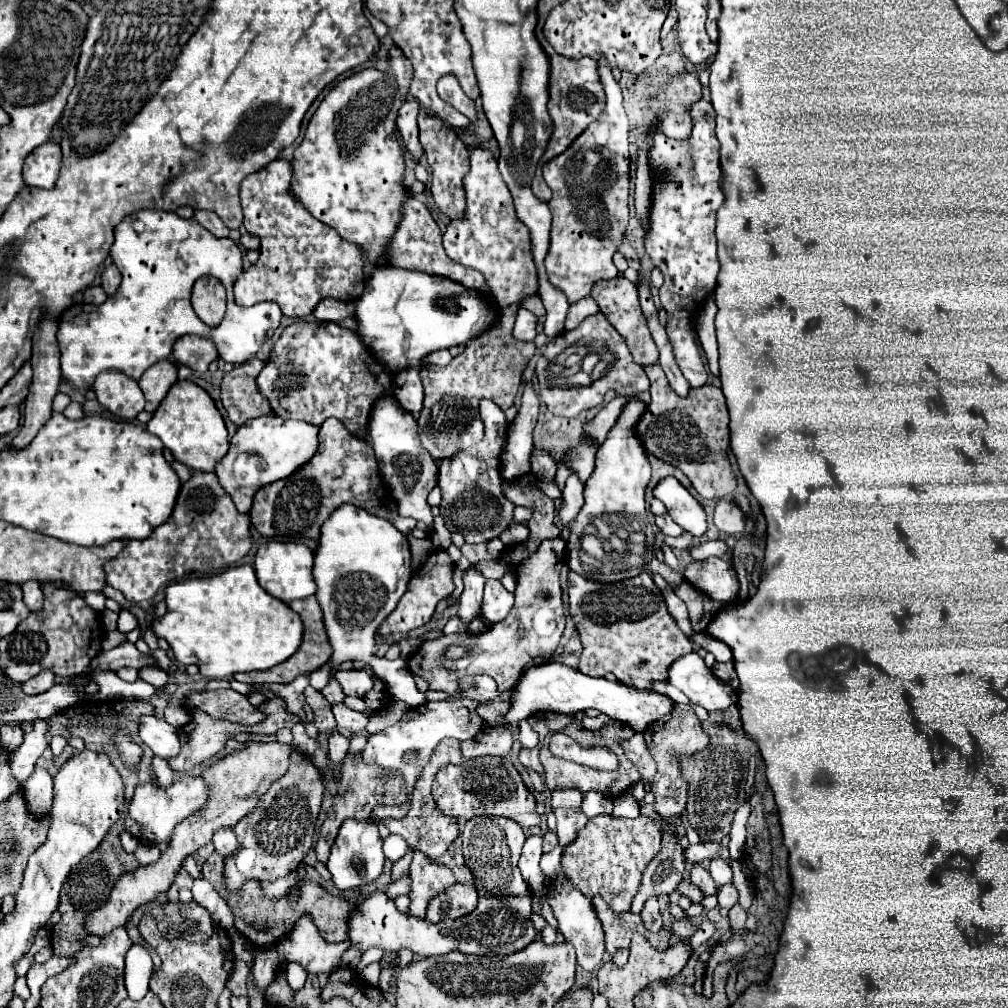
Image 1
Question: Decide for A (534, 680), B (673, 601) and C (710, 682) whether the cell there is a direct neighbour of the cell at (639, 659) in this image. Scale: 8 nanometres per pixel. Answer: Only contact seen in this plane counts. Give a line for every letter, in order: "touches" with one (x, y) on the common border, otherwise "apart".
A: touches (632, 685)
B: touches (667, 606)
C: touches (675, 660)

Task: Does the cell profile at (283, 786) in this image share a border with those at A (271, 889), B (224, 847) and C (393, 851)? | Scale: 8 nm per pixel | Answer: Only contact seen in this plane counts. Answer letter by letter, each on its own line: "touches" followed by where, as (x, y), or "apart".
A: touches (276, 879)
B: touches (236, 845)
C: apart

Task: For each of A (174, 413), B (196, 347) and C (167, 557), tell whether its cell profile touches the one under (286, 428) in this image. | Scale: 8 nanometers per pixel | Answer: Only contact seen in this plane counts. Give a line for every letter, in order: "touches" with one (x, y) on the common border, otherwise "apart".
A: touches (223, 456)
B: apart
C: touches (228, 494)

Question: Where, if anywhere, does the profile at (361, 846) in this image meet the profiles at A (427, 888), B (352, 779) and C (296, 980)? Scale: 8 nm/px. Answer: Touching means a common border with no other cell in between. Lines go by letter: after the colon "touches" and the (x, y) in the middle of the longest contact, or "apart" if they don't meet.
A: apart
B: touches (337, 834)
C: apart

